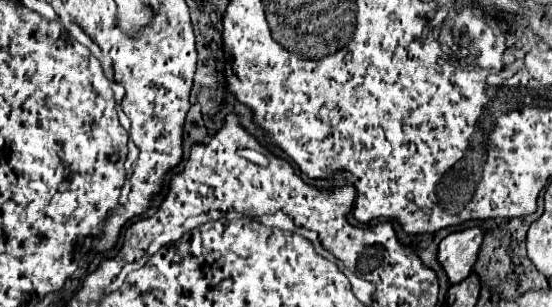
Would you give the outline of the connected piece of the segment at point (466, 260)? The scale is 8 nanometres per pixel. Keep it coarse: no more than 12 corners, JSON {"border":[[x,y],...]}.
{"border":[[479,227],[447,235],[437,261],[451,285],[463,281],[483,241]]}

